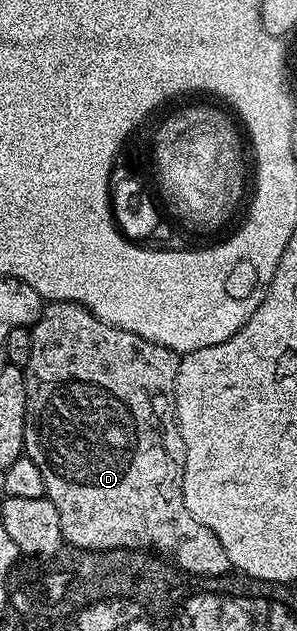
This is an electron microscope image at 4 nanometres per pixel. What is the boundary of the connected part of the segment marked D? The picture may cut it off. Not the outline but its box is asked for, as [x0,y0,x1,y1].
[23,300,230,578]

